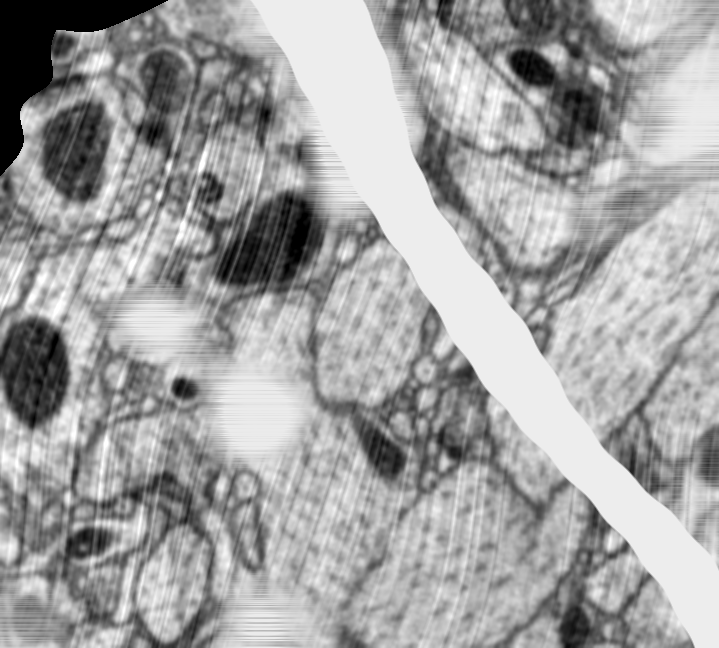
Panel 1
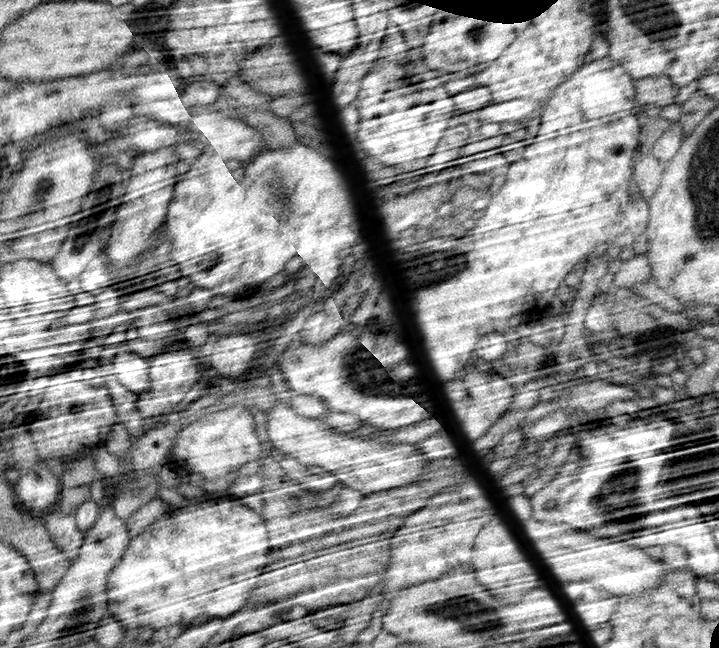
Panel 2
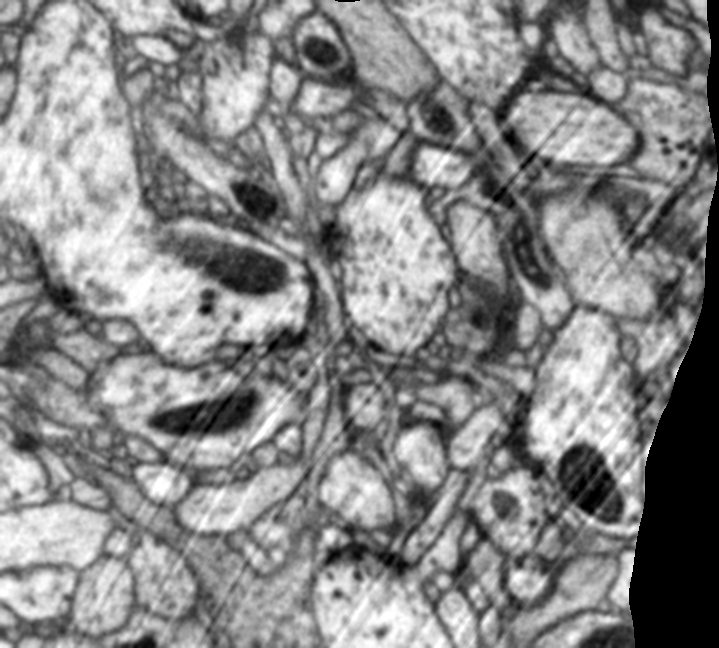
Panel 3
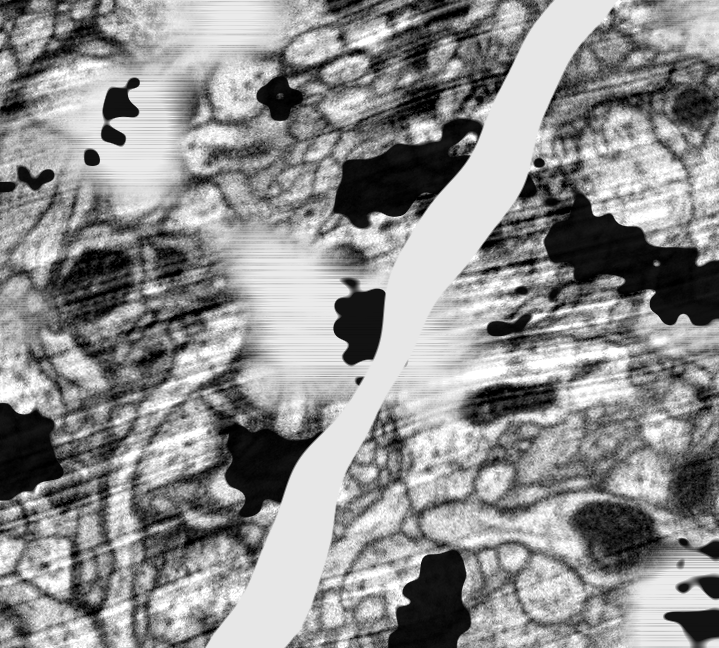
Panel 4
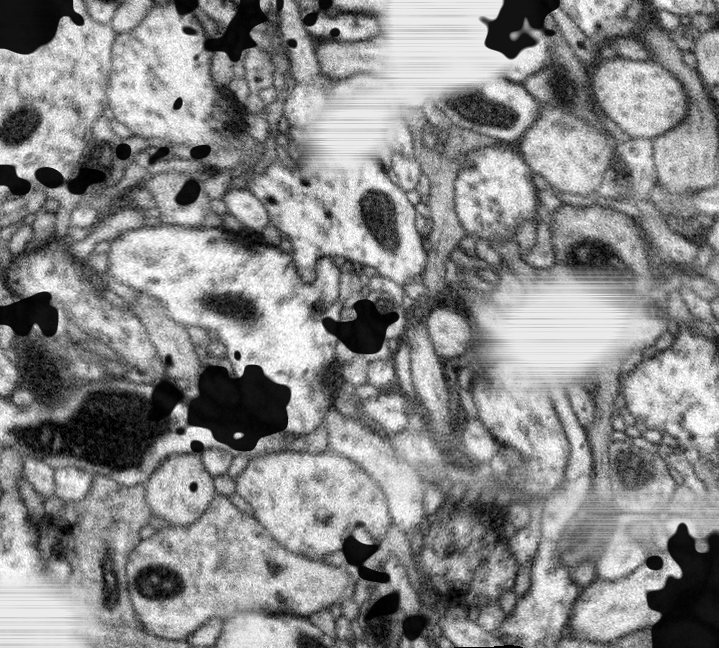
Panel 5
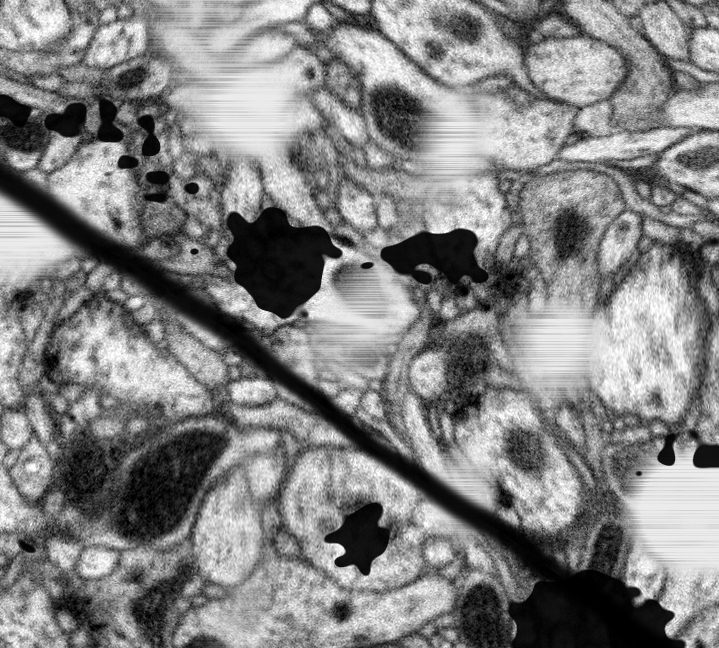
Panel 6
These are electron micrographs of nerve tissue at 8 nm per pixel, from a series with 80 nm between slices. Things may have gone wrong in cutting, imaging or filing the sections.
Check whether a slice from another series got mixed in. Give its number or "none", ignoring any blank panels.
1

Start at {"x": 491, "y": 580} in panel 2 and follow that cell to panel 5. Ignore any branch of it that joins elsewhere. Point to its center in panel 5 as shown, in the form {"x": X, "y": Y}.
{"x": 179, "y": 493}

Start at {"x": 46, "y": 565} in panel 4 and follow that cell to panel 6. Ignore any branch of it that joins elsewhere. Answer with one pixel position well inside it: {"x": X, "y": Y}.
{"x": 643, "y": 578}

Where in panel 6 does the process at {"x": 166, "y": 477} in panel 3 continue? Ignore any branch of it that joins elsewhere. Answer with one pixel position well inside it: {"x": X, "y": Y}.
{"x": 251, "y": 390}

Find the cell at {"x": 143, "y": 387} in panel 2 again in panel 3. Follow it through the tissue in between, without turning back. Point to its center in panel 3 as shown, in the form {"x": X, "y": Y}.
{"x": 465, "y": 446}

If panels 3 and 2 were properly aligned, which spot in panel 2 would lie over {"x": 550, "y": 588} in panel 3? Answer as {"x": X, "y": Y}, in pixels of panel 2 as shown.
{"x": 11, "y": 501}

